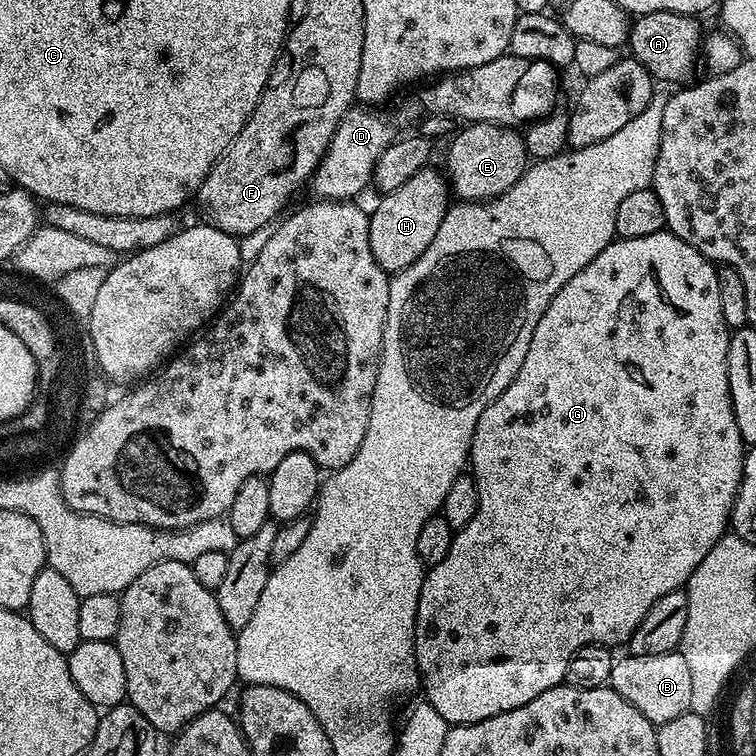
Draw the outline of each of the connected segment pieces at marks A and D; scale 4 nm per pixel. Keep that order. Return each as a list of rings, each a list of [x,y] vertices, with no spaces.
[[[658,10],[657,12],[641,12],[639,15],[635,17],[631,21],[629,30],[628,30],[628,43],[626,45],[627,51],[629,52],[631,59],[637,60],[638,62],[642,62],[642,66],[646,66],[646,70],[652,76],[653,81],[660,82],[660,80],[669,80],[670,83],[676,84],[672,86],[684,86],[689,83],[697,75],[696,72],[696,62],[698,66],[698,61],[701,59],[702,56],[702,33],[700,34],[700,24],[695,15],[692,14],[685,14],[683,12],[667,12],[666,10]]]
[[[353,106],[345,112],[344,117],[338,122],[338,130],[328,143],[328,149],[320,159],[320,165],[312,175],[310,189],[313,197],[322,200],[352,200],[363,190],[372,184],[374,166],[392,141],[397,139],[396,124],[387,116],[372,106]]]

